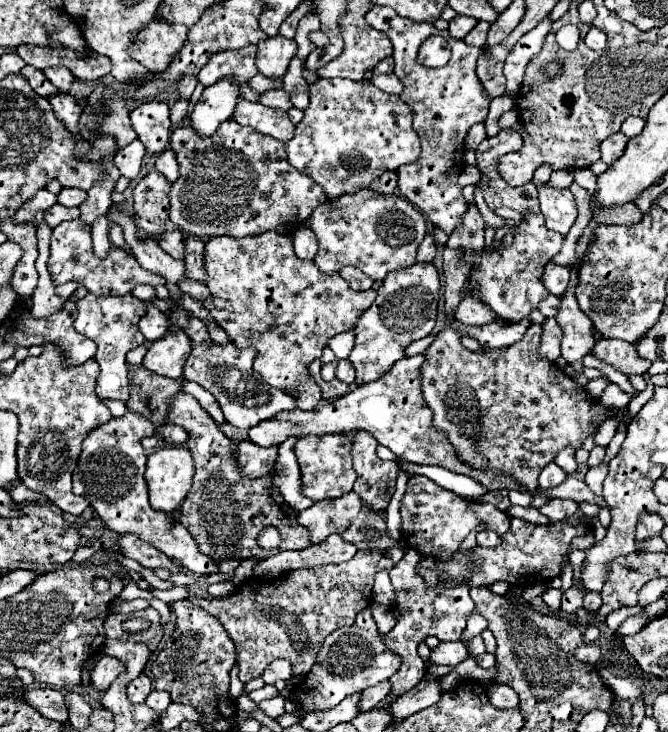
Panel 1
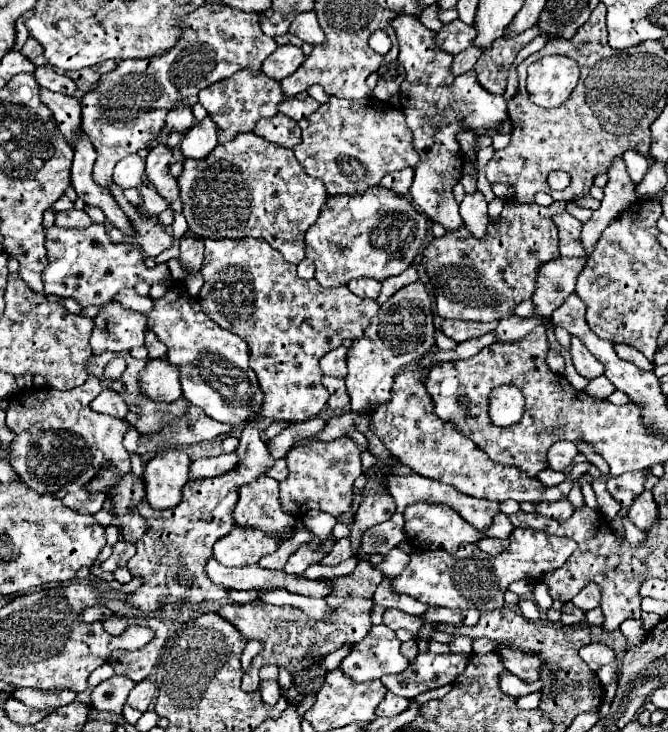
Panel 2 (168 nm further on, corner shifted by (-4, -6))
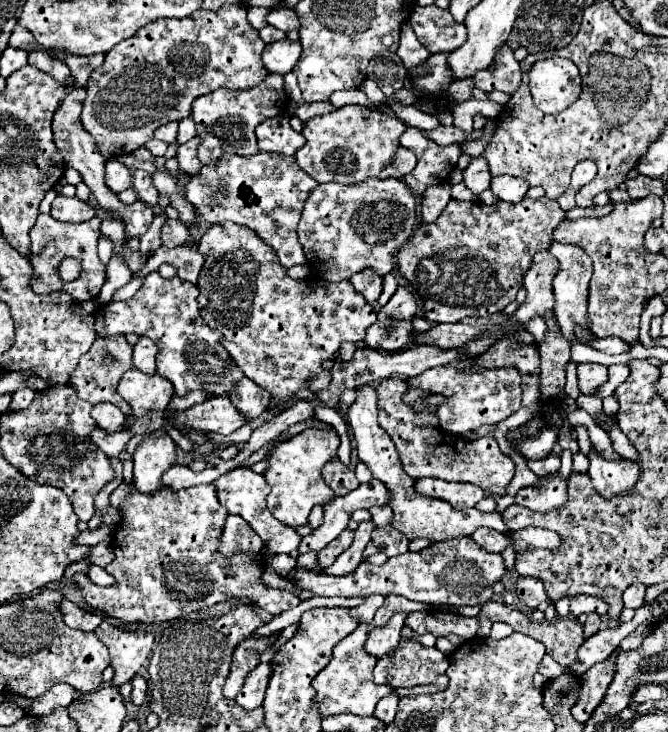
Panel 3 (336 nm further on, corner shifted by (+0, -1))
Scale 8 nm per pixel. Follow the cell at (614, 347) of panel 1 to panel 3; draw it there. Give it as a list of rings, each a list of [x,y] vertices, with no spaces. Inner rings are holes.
[[[595,338],[591,342],[591,346],[599,352],[605,352],[605,354],[623,354],[623,352],[629,352],[629,344],[627,342],[621,342],[621,338]]]

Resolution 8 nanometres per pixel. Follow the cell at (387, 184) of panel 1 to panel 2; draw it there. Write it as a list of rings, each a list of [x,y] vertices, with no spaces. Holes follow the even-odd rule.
[[[403,169],[393,175],[385,175],[385,179],[381,179],[379,185],[393,191],[395,195],[407,195],[411,183],[413,183],[413,169]]]

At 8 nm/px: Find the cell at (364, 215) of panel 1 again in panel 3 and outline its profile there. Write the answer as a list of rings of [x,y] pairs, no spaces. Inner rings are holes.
[[[369,178],[353,186],[319,184],[311,192],[309,200],[305,202],[297,232],[299,232],[299,242],[305,250],[311,272],[327,282],[341,282],[341,280],[349,280],[353,274],[365,268],[371,268],[379,276],[389,274],[395,266],[397,252],[409,242],[413,230],[415,230],[415,196],[407,188],[407,184],[399,178],[395,180]]]

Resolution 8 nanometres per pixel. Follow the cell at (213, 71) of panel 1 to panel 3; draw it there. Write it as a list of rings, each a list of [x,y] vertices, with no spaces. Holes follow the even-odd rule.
[[[267,74],[267,78],[245,92],[229,92],[229,90],[215,90],[205,94],[193,102],[193,120],[197,124],[197,136],[201,138],[199,146],[199,160],[203,166],[215,166],[221,154],[239,154],[239,156],[253,156],[259,150],[255,128],[259,122],[273,118],[275,114],[283,114],[287,108],[287,94],[283,90],[283,76]]]

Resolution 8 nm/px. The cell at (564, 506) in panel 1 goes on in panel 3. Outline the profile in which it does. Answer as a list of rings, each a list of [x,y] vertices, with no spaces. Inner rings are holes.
[[[561,474],[541,476],[537,484],[521,488],[515,496],[515,502],[535,512],[559,508],[567,502],[567,480]]]

